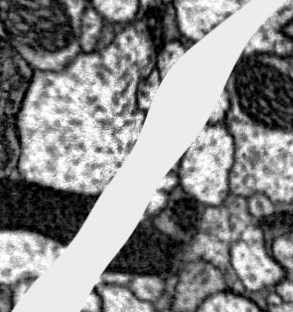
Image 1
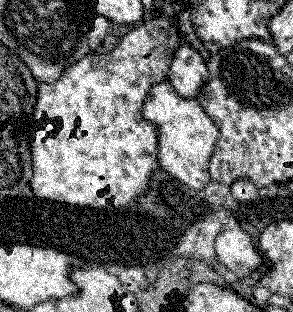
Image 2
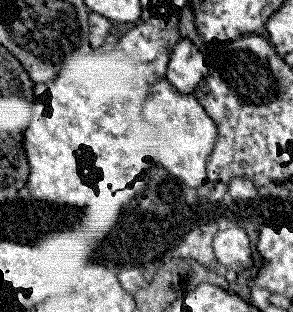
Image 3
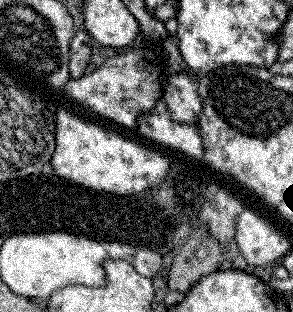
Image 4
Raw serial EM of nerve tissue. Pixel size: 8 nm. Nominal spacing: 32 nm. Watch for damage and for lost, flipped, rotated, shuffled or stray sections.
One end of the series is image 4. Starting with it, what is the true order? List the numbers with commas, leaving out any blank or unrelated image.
4, 1, 2, 3

